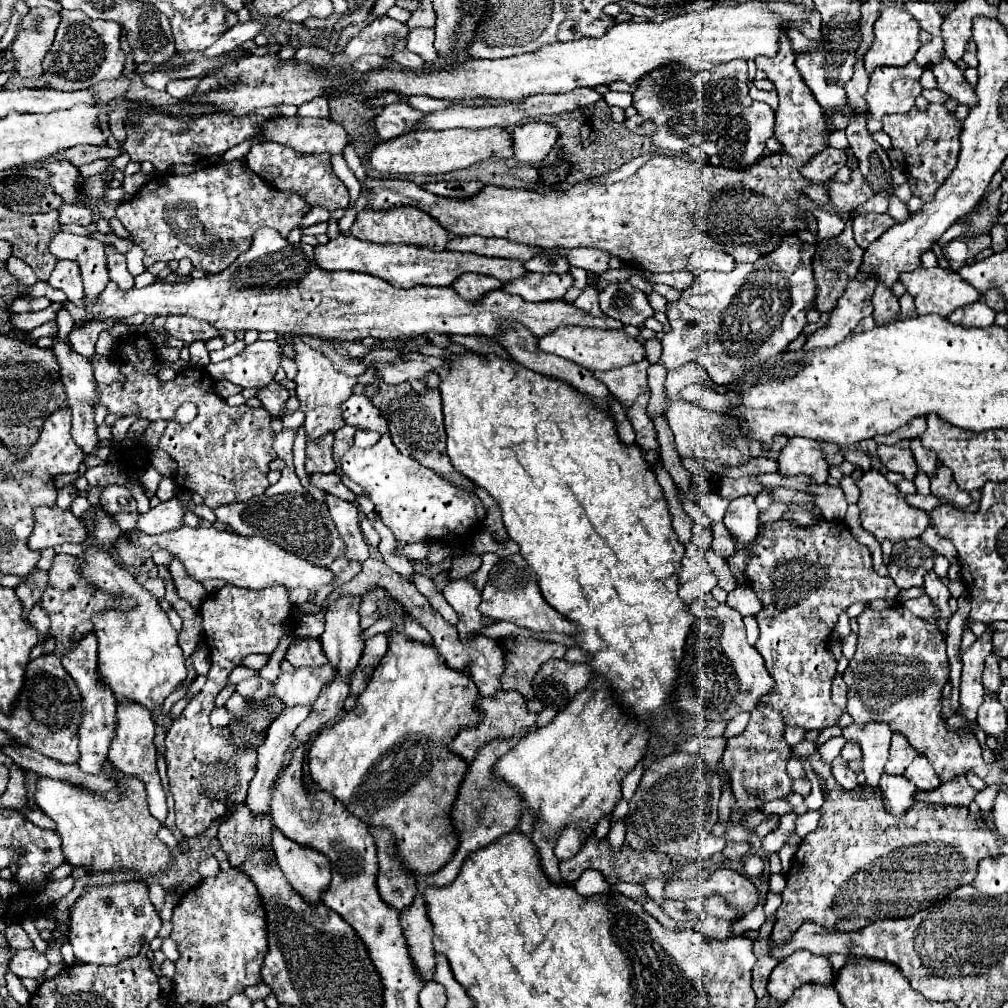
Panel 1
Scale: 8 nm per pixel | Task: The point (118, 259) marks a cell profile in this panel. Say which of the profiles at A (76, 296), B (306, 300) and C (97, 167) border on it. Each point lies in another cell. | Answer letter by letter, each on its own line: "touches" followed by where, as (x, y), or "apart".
A: apart
B: touches (120, 286)
C: apart

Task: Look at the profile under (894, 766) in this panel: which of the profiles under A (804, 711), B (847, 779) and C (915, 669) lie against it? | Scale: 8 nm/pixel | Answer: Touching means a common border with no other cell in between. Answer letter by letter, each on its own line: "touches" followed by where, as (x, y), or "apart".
A: apart
B: apart
C: touches (907, 741)

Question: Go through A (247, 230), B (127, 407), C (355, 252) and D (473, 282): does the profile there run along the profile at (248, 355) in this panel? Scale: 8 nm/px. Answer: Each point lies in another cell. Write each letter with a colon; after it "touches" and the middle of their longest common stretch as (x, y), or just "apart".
A: apart
B: touches (209, 374)
C: apart
D: apart

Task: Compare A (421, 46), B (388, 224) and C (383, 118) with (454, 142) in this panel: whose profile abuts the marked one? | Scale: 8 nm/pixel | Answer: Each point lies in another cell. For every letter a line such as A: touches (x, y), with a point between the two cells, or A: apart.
A: apart
B: apart
C: touches (397, 136)

